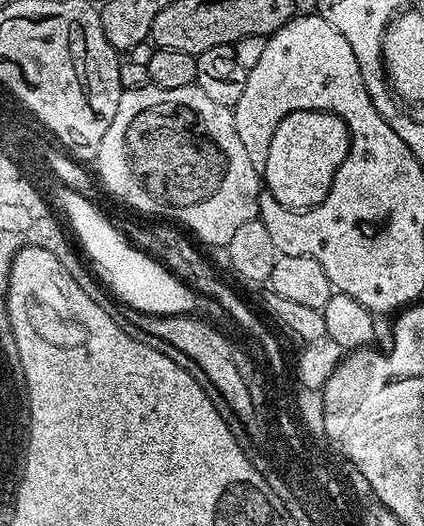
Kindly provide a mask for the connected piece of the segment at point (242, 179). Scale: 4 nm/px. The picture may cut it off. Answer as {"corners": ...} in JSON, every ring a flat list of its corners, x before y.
{"corners":[[146,84,122,89,119,108,115,112,115,120,111,120,111,128,107,128,107,133,103,135,103,140,97,149,95,165,97,165,95,174,100,185,105,185,119,201,126,202,131,209,138,210,141,214,154,214,157,220,168,220,170,223,184,228,201,244,206,242,209,246,228,247,231,236,235,236,238,228,242,224,247,224,247,220,258,217,257,209,263,193,262,175,259,173,259,168,255,164,251,164,251,160,243,148,243,143,239,141,239,132,235,132,232,109,223,104,215,104,215,100,211,100,211,96,207,96,207,92,203,92,195,84,183,88,159,88,152,84]]}

